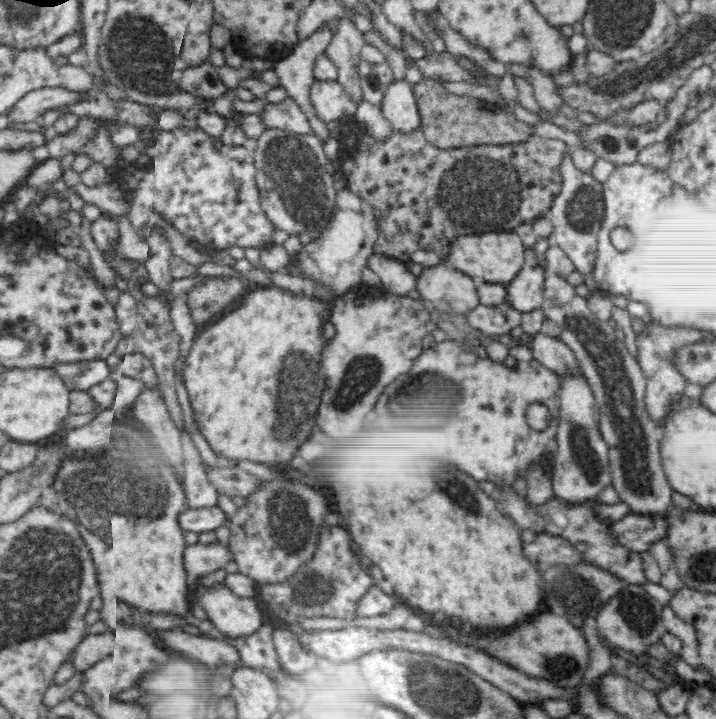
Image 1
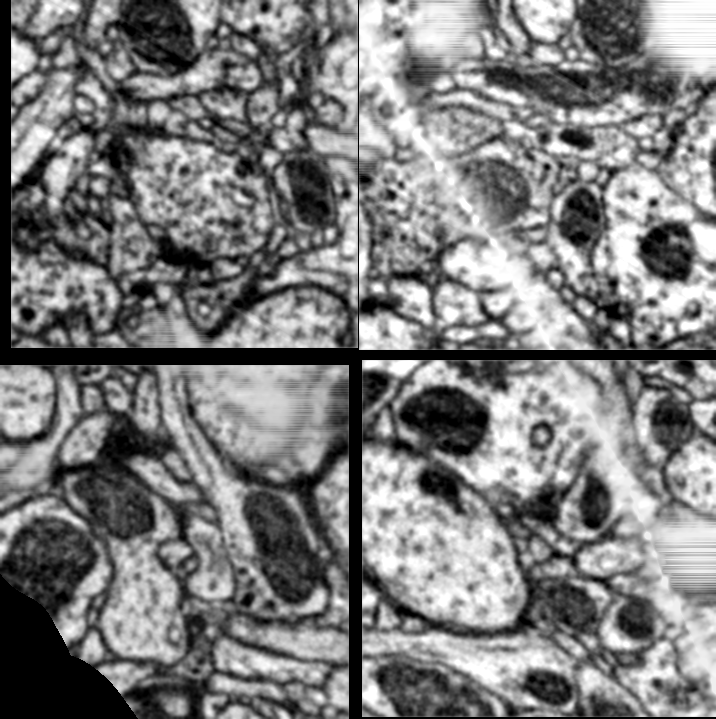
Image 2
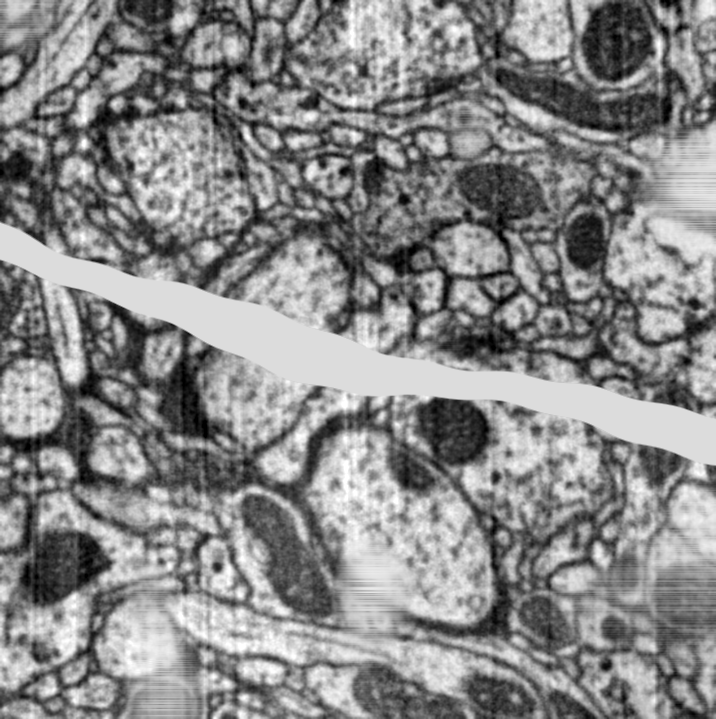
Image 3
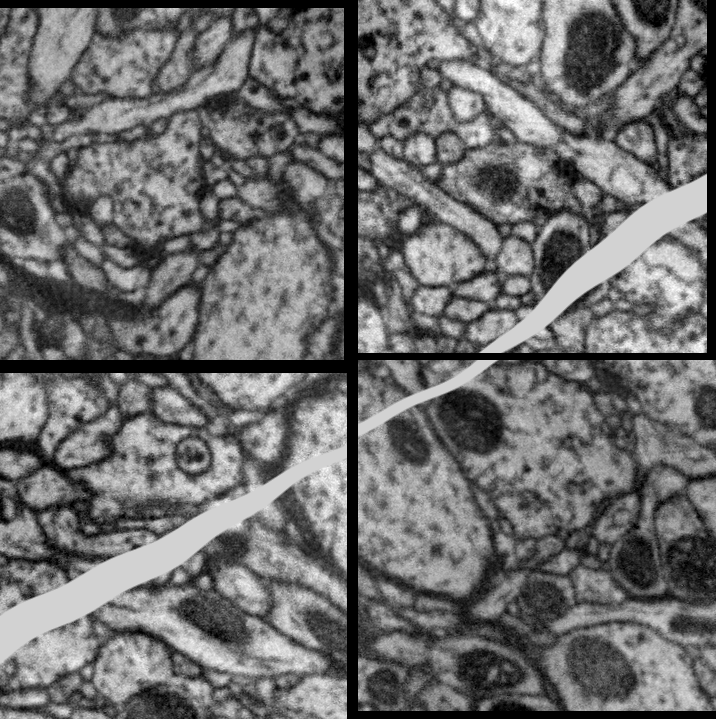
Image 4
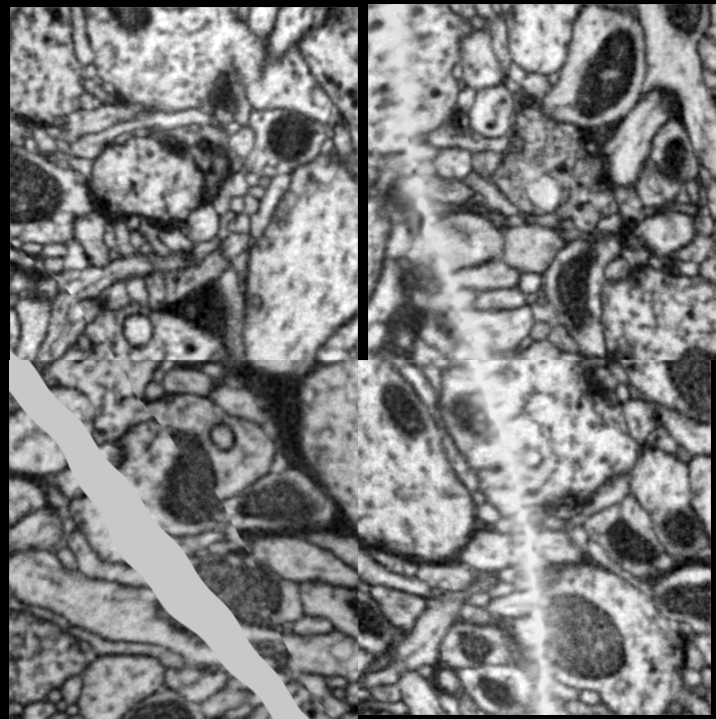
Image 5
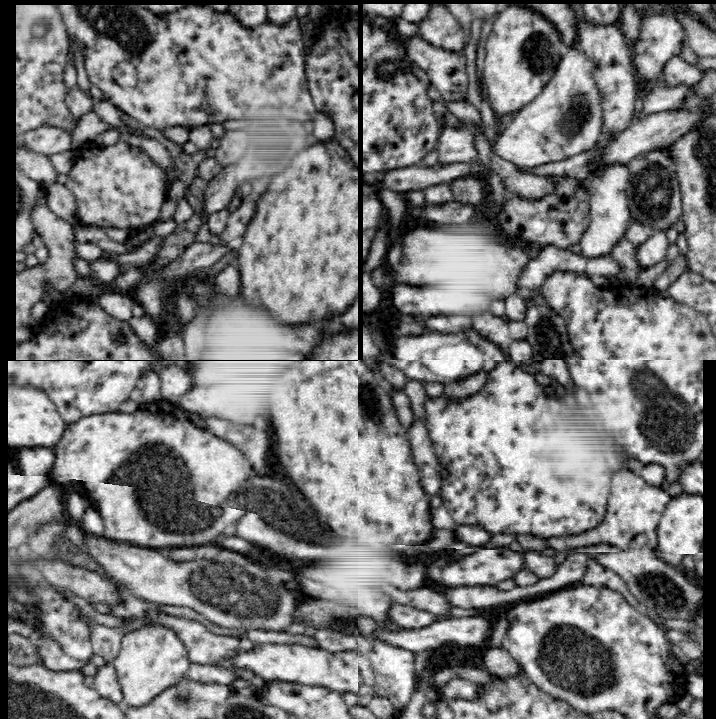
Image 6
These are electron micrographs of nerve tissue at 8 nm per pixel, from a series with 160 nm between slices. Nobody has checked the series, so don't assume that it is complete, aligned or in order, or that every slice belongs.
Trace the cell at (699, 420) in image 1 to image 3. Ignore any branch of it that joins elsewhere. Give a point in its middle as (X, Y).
(709, 523)

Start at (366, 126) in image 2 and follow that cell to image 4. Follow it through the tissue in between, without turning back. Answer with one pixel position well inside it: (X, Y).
(395, 173)

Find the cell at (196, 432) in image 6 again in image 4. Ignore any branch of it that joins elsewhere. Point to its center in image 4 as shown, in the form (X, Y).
(144, 472)

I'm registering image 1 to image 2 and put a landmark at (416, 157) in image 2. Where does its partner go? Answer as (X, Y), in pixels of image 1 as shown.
(408, 147)

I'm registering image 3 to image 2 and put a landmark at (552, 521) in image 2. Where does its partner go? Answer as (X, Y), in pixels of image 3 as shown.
(540, 535)

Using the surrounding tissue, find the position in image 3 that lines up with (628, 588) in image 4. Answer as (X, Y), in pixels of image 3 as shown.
(615, 610)

